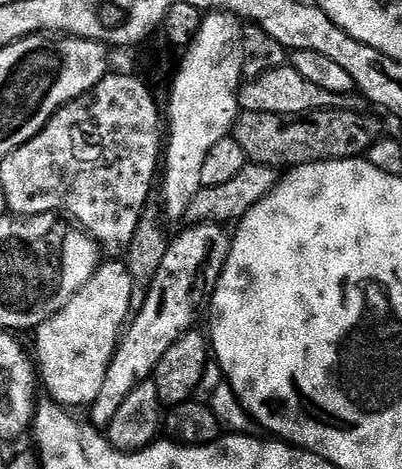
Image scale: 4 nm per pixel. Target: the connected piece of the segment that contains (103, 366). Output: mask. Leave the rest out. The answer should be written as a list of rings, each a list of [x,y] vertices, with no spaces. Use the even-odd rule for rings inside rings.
[[[106,261],[57,315],[37,327],[39,374],[54,403],[63,408],[85,408],[100,396],[108,367],[133,310],[134,292],[137,292],[137,285],[126,263]]]

